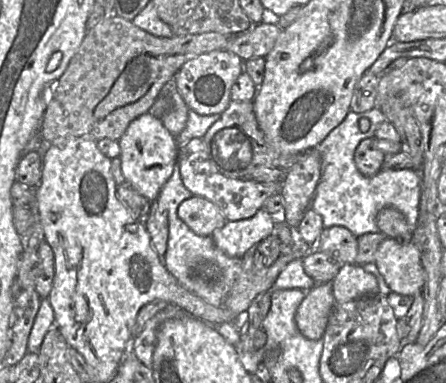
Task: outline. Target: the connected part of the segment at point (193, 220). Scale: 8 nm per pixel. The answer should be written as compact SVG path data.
M198 195L184 200L177 213L191 230L201 236L211 237L214 230L222 228L227 222L217 205Z

